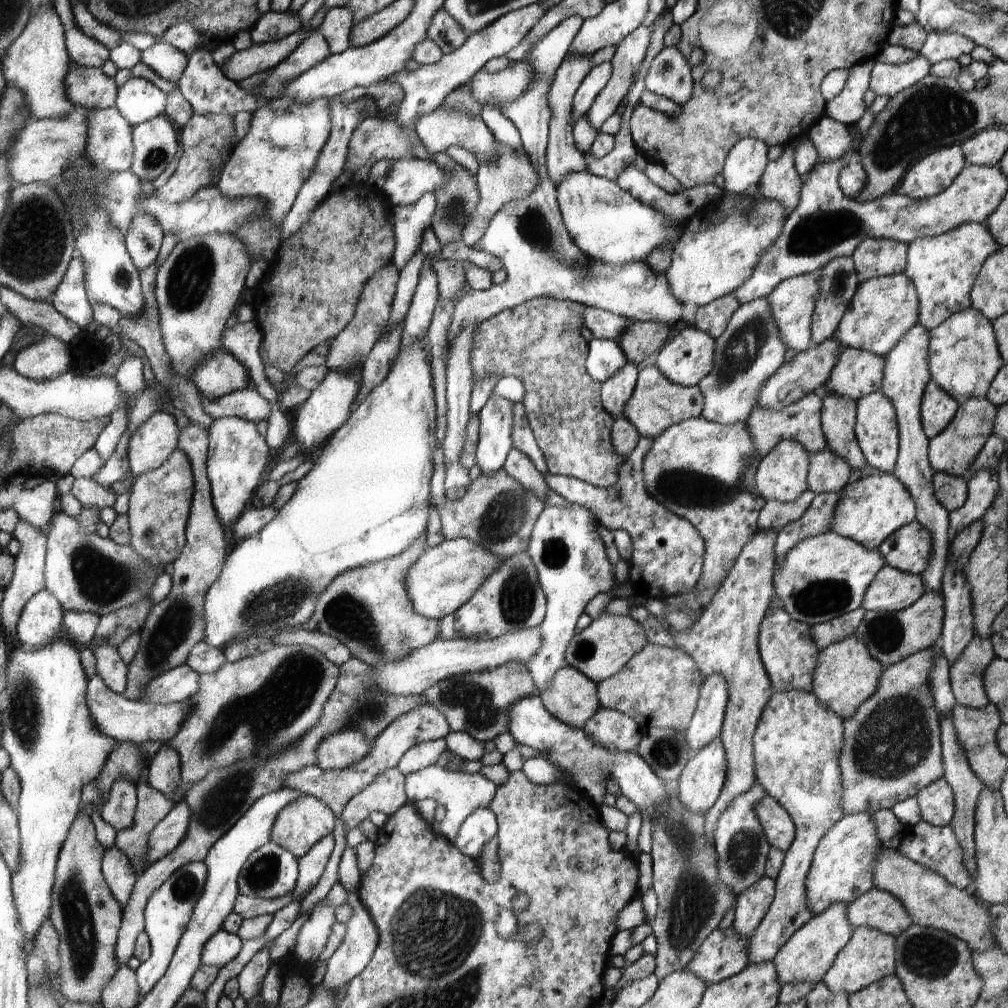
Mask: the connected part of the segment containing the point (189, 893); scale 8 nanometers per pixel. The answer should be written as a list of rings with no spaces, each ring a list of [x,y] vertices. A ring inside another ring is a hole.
[[[191,862],[173,874],[172,878],[160,890],[156,890],[156,894],[152,896],[152,900],[147,906],[147,933],[152,940],[154,952],[152,958],[143,962],[137,970],[140,981],[140,1004],[146,1000],[146,996],[156,988],[156,984],[171,969],[176,951],[194,918],[200,899],[206,892],[208,878],[210,878],[210,870],[208,870],[206,862]]]

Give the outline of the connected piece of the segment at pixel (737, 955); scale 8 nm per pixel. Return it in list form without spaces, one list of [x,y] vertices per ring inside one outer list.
[[[734,926],[714,929],[686,969],[709,985],[735,976],[751,962],[748,958],[750,937],[736,934]]]

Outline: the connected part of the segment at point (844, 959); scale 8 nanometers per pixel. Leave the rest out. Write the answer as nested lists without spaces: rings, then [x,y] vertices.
[[[859,926],[854,928],[855,934],[848,941],[846,948],[836,957],[834,964],[824,974],[822,982],[826,984],[828,990],[838,994],[838,992],[847,992],[849,995],[866,989],[873,982],[882,980],[887,976],[892,976],[896,972],[895,952],[896,940],[891,934],[884,934],[883,931],[873,929],[872,927]]]

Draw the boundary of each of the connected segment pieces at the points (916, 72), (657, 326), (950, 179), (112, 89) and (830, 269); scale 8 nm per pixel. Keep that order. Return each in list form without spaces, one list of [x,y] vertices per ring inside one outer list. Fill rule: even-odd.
[[[920,55],[902,64],[882,63],[875,60],[870,76],[870,90],[874,92],[874,96],[892,98],[898,92],[928,76],[930,66],[930,62]]]
[[[631,321],[618,342],[623,354],[627,355],[627,362],[636,364],[638,370],[649,367],[668,340],[670,329],[660,322]]]
[[[949,146],[934,151],[908,170],[907,176],[900,184],[900,193],[916,200],[935,197],[954,184],[955,178],[963,172],[964,168],[966,168],[966,156],[963,154],[962,146]]]
[[[72,60],[70,74],[66,78],[68,96],[76,106],[86,110],[116,109],[119,99],[118,81],[102,68],[88,67]]]
[[[852,257],[834,258],[832,262],[828,262],[828,266],[820,269],[820,296],[819,301],[816,302],[814,316],[811,318],[811,347],[822,345],[834,336],[836,329],[839,328],[839,322],[850,308],[851,298],[855,296],[860,283]]]

